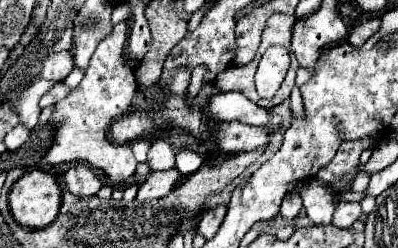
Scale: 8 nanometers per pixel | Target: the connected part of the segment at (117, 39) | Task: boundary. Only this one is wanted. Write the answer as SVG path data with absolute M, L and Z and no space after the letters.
M126 22L116 24L114 30L98 44L82 82L74 90L70 90L64 100L60 100L54 106L54 114L50 120L54 128L54 140L46 152L46 162L50 166L64 162L86 162L94 168L100 168L110 178L112 184L122 184L134 174L136 160L130 150L130 144L116 146L108 138L108 128L112 120L130 112L132 100L136 96L134 72L126 64L126 50L124 50L126 34L128 34L128 24Z

